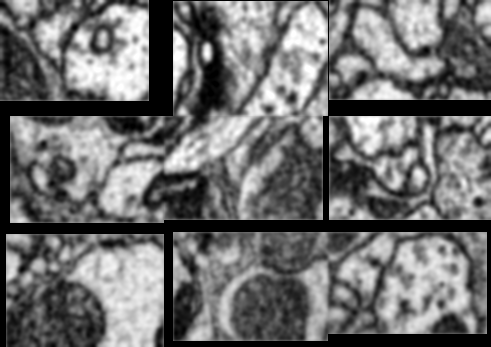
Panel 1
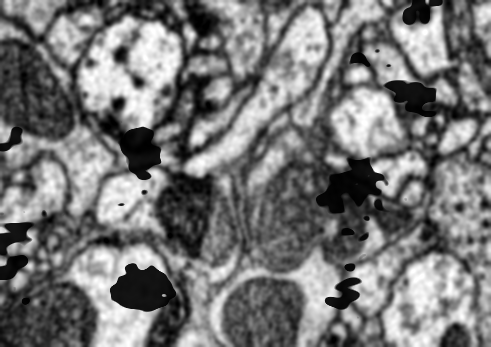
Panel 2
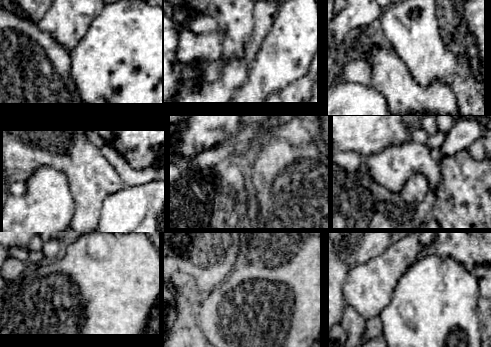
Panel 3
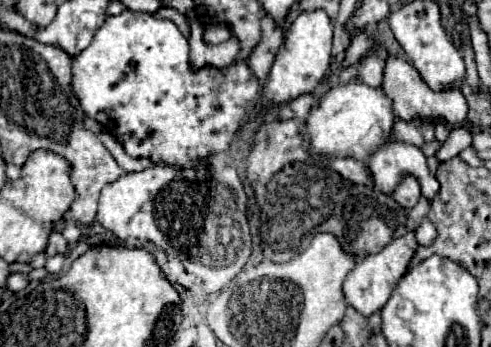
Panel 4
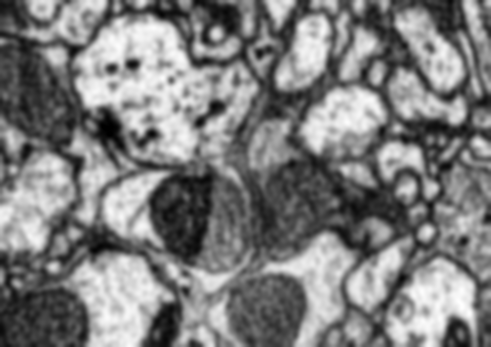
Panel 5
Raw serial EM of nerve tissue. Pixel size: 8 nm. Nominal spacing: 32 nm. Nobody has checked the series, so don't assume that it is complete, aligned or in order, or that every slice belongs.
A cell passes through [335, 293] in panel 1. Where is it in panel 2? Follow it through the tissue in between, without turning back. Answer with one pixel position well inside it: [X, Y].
[349, 315]

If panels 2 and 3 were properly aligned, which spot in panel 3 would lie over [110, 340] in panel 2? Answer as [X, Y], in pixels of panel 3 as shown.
[105, 327]

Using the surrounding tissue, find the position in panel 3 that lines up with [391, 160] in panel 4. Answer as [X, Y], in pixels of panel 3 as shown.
[396, 156]

